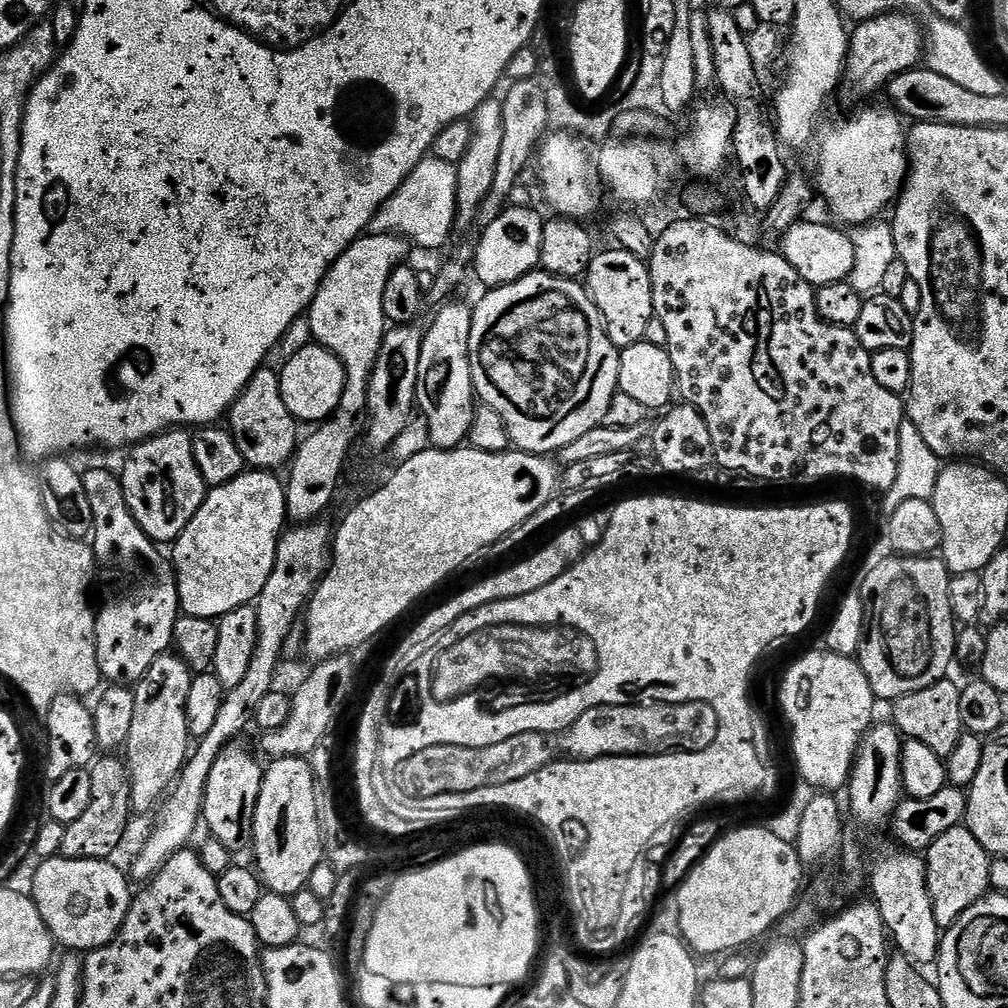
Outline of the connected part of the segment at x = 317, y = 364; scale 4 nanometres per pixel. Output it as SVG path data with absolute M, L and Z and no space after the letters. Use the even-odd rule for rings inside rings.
M311 342L283 362L284 368L281 367L279 373L286 410L290 410L296 421L304 423L305 420L311 426L327 420L342 402L342 394L347 384L346 369L341 360L322 345Z

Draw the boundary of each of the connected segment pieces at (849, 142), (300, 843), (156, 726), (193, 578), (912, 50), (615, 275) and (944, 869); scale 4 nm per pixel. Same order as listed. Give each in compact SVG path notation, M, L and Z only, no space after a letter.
M891 106L885 108L859 109L860 116L852 116L833 128L828 128L820 136L816 144L816 172L815 183L818 185L819 195L824 195L828 208L841 220L844 226L863 226L879 221L884 211L891 209L904 191L904 181L910 171L910 157L908 154L908 138L905 121L899 112Z
M283 756L280 760L272 760L264 769L264 781L262 782L262 794L258 794L258 806L254 810L254 826L252 827L251 847L256 848L256 864L258 875L262 881L263 887L269 892L276 892L279 896L293 897L297 892L307 889L308 876L325 859L325 838L324 830L320 828L317 809L317 799L314 796L315 774L309 761L303 756Z
M165 654L153 662L143 679L135 685L136 705L126 743L126 763L128 773L132 775L132 806L137 813L148 812L152 807L155 809L165 799L184 769L184 763L190 759L186 698L190 698L193 675L187 661L179 654Z
M245 470L238 478L215 485L204 497L198 514L194 514L186 530L171 545L170 560L175 567L183 615L216 622L234 610L249 607L262 594L262 586L266 586L270 570L274 570L274 558L288 514L286 484L276 476L279 475L272 470Z
M887 12L885 16L875 16L872 20L859 21L850 32L848 59L844 63L844 74L838 89L839 95L844 95L850 103L856 104L855 106L863 105L867 101L864 100L867 96L874 95L879 88L881 91L895 76L917 67L926 56L926 28L916 19L915 15L908 12Z
M612 246L609 252L597 251L586 273L586 287L602 314L608 337L615 348L629 348L643 341L646 326L656 315L654 290L645 261L619 246Z
M968 827L946 830L942 838L938 838L926 849L926 863L928 889L930 898L934 902L934 914L938 918L940 929L947 930L959 916L970 910L970 906L974 906L974 902L989 895L992 860Z

